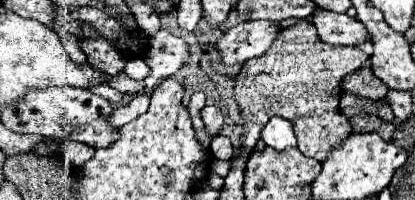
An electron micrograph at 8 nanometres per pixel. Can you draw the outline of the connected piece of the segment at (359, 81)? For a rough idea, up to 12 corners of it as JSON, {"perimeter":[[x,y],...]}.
{"perimeter":[[366,62],[342,82],[342,90],[380,100],[388,86],[372,74]]}

